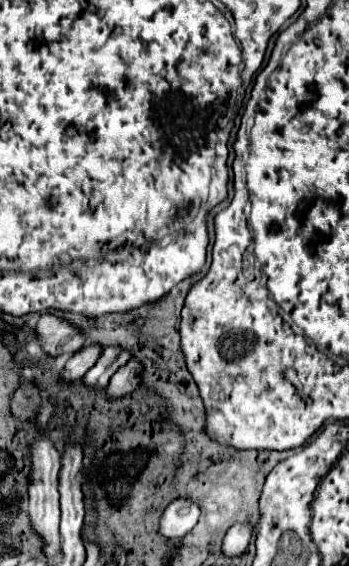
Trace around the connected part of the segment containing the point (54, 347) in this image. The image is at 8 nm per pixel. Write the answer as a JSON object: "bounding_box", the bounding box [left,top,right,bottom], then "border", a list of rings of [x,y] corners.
{"bounding_box":[34,314,84,358],"border":[[[42,314],[34,332],[42,340],[44,354],[52,356],[52,358],[66,354],[66,352],[74,354],[84,346],[84,342],[78,338],[78,334],[74,334],[72,324],[62,322],[62,318],[56,318],[52,314]]]}

